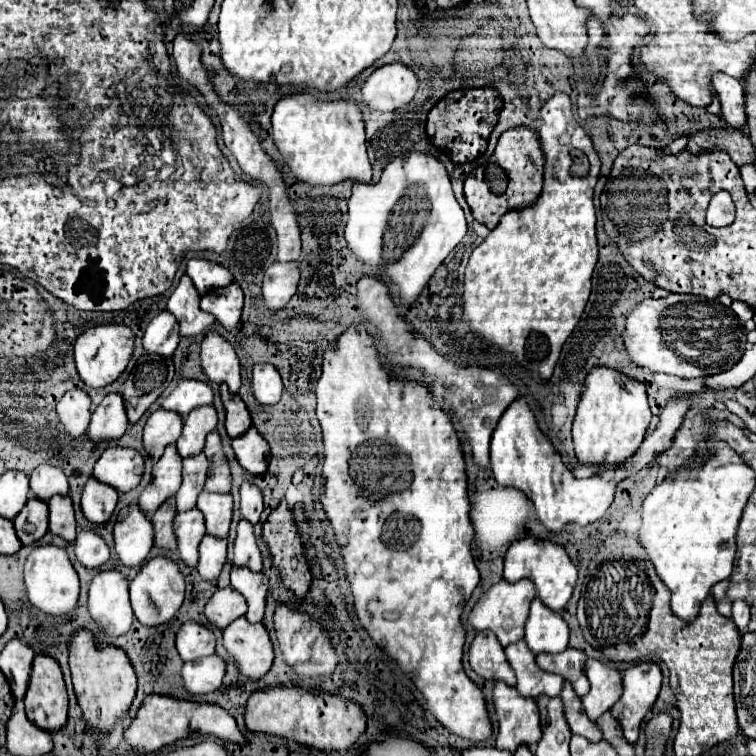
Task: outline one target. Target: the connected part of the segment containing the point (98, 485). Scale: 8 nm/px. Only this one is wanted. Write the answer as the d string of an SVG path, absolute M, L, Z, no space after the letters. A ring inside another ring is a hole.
M90 477L84 485L82 493L82 511L84 517L96 525L106 523L116 507L118 491L94 477Z

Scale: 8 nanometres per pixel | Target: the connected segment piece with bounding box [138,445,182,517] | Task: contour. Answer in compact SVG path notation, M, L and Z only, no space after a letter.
M168 445L160 461L152 469L152 481L140 495L140 509L150 517L164 501L166 495L172 497L176 489L180 487L180 475L182 475L182 457L178 455L176 445Z

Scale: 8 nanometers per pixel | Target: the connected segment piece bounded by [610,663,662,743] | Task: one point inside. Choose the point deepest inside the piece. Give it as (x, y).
(642, 682)

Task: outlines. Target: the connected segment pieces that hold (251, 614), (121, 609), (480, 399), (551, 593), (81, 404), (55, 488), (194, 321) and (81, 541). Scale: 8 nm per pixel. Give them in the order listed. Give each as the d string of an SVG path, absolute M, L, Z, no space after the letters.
M232 567L232 583L236 591L240 591L248 601L246 619L250 623L258 623L264 617L266 609L266 593L268 593L268 575L252 573L250 567Z
M106 569L92 579L88 611L104 635L118 637L130 629L134 613L128 599L128 581L120 571Z
M364 275L358 281L358 307L366 313L364 323L368 325L368 329L376 327L380 331L380 339L382 339L382 343L388 345L388 351L390 351L390 355L386 355L386 359L390 359L390 363L396 363L402 367L412 367L412 369L418 369L420 373L430 373L430 375L424 375L422 379L428 381L432 389L446 387L446 395L442 395L442 399L452 403L458 419L462 419L462 427L472 445L476 465L488 467L490 465L492 431L494 431L498 419L502 417L502 413L506 411L506 407L518 397L518 389L510 383L510 379L506 375L502 375L498 369L482 369L476 365L462 367L462 365L454 363L452 359L446 359L444 355L440 355L426 337L416 335L408 327L406 319L398 313L394 301L388 295L388 287L384 285L384 281L380 277Z
M524 537L524 539L514 541L506 553L504 579L510 583L520 581L520 579L534 581L538 597L544 601L544 605L554 611L560 611L572 597L572 589L576 585L576 565L572 563L572 559L568 557L562 545L556 545L548 539Z
M74 389L74 391L68 391L62 401L58 403L56 411L58 411L58 417L60 417L60 423L66 427L66 431L72 435L72 437L78 437L82 435L86 429L88 429L88 423L90 423L90 397L84 389Z
M38 465L30 473L30 491L34 497L48 501L52 495L68 493L68 479L60 467Z
M188 275L180 279L180 285L174 289L174 293L168 299L168 311L178 319L180 333L184 337L194 337L202 331L206 331L214 323L214 315L206 313L198 305L200 295L190 281Z
M92 529L78 531L78 537L74 541L74 551L76 551L78 561L86 569L102 567L108 561L108 557L110 557L106 541L98 533L94 533Z

